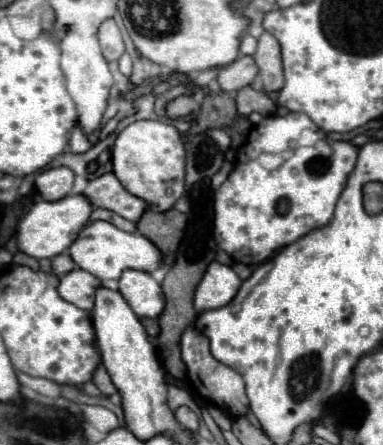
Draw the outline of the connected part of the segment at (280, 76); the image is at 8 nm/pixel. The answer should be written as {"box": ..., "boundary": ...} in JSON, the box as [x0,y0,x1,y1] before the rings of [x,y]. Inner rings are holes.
{"box":[254,32,284,92],"boundary":[[[264,32],[258,38],[258,50],[254,60],[260,70],[260,80],[266,92],[278,92],[284,86],[284,72],[282,72],[282,58],[280,58],[280,44],[274,40],[270,32]]]}

